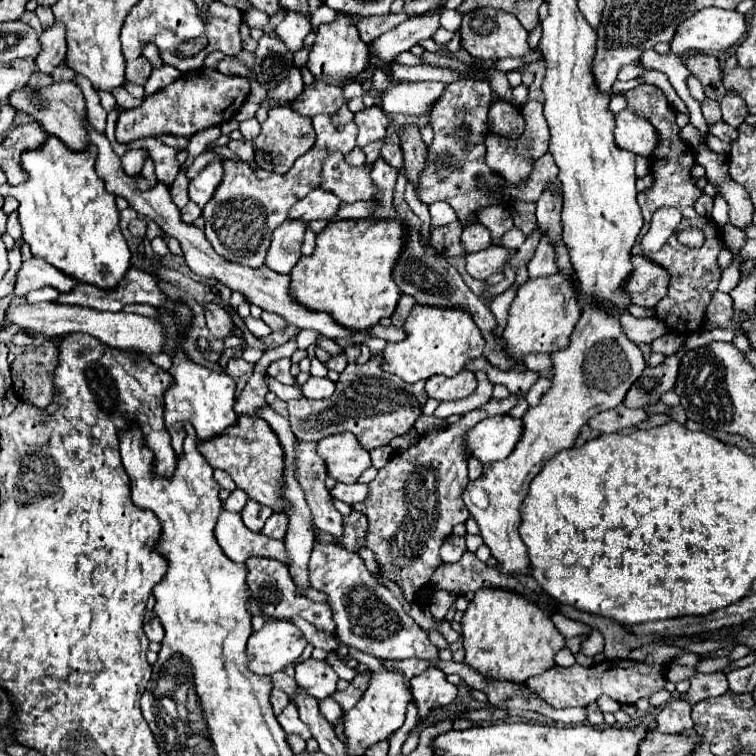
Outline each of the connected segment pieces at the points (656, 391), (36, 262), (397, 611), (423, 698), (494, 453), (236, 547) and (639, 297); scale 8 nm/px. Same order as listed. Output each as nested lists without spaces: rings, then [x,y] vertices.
[[[670,355],[664,359],[662,365],[658,367],[646,367],[640,379],[630,387],[624,405],[628,407],[644,407],[650,403],[656,403],[662,393],[674,389],[678,375],[678,357]]]
[[[28,259],[22,261],[22,267],[16,271],[16,295],[26,295],[40,287],[54,287],[60,293],[68,293],[72,287],[76,287],[78,281],[60,273],[58,269],[50,267],[42,259]]]
[[[314,539],[308,579],[312,589],[326,593],[332,619],[336,623],[334,633],[346,645],[352,645],[378,659],[408,659],[412,655],[418,659],[438,659],[438,649],[428,641],[424,629],[412,621],[392,591],[374,579],[356,553],[336,547],[334,543],[320,543]]]
[[[428,667],[422,675],[412,677],[410,685],[414,705],[418,707],[418,723],[422,723],[432,709],[450,705],[458,693],[456,685],[448,683],[446,675],[436,667]]]
[[[496,415],[496,417],[488,417],[488,419],[480,421],[470,431],[466,431],[464,447],[470,457],[476,457],[482,465],[486,465],[492,461],[506,459],[512,453],[514,445],[518,443],[520,435],[522,435],[522,419],[512,419],[510,415]]]
[[[222,511],[218,515],[214,535],[224,555],[236,563],[244,563],[248,557],[272,557],[282,563],[288,563],[284,541],[276,541],[262,533],[250,531],[242,523],[240,513]]]
[[[644,255],[632,259],[634,273],[624,285],[624,291],[630,295],[632,303],[642,307],[656,307],[658,301],[666,295],[666,287],[670,277],[666,275],[664,267],[650,261]]]

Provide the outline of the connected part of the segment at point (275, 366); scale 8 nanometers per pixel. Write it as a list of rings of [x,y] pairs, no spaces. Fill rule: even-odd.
[[[278,359],[268,367],[268,375],[272,375],[276,381],[284,385],[294,385],[296,379],[290,375],[290,365],[292,365],[290,359]]]

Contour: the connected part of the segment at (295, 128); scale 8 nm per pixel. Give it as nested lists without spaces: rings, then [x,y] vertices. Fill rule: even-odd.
[[[288,105],[270,109],[268,119],[262,123],[260,135],[252,139],[254,151],[260,151],[260,153],[272,157],[272,163],[274,163],[272,171],[274,173],[286,173],[294,165],[294,161],[314,145],[314,141],[316,141],[316,133],[312,129],[312,119],[304,117],[304,115],[298,115]]]

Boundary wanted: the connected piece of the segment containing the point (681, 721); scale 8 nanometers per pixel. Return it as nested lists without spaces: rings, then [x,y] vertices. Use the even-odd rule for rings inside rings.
[[[672,699],[670,703],[666,703],[664,709],[656,717],[658,731],[678,735],[684,729],[690,729],[694,725],[692,717],[690,717],[690,709],[692,709],[692,705],[684,699]]]

